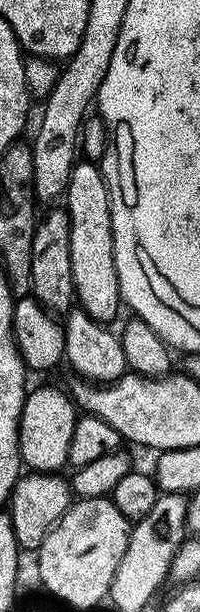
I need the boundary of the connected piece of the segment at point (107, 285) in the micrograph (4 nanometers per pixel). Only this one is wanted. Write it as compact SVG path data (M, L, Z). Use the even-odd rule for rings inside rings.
M86 160L76 161L73 172L69 176L69 184L65 191L65 209L71 220L71 236L69 242L70 259L73 260L73 284L78 305L86 311L95 322L111 324L119 314L119 306L124 305L119 291L119 277L115 263L115 241L113 240L113 220L111 219L111 192L107 188L107 179L96 163Z

